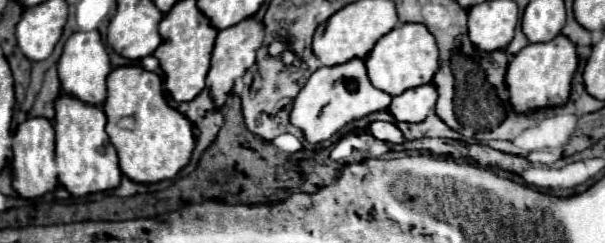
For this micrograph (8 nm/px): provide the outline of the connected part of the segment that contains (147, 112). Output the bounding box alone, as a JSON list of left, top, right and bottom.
[104,66,194,184]

